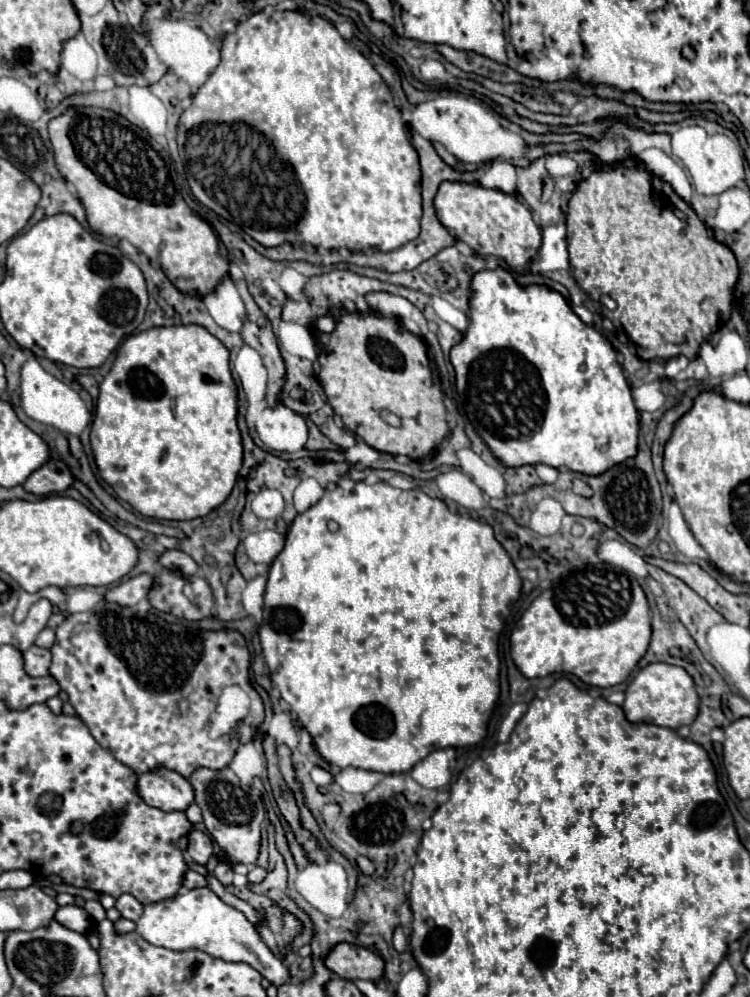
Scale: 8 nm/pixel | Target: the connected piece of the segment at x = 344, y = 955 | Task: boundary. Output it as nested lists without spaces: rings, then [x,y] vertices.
[[[336,943],[324,955],[324,965],[342,979],[376,981],[384,973],[384,961],[380,955],[352,943]]]

